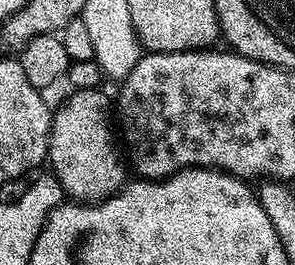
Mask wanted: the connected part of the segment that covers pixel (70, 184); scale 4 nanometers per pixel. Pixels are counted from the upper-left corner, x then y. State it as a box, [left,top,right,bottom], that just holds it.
[47,89,126,204]

